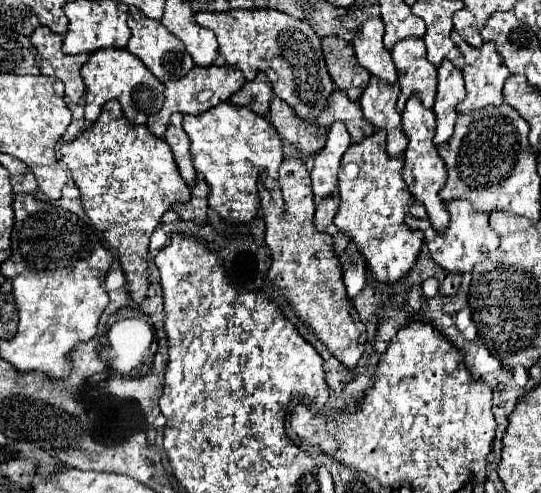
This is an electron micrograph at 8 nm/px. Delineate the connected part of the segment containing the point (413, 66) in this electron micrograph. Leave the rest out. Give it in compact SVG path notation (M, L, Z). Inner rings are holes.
M404 38L392 48L392 58L398 68L398 84L402 88L398 98L398 112L410 96L418 94L426 108L432 108L436 98L438 74L436 66L426 58L426 46L422 38Z

